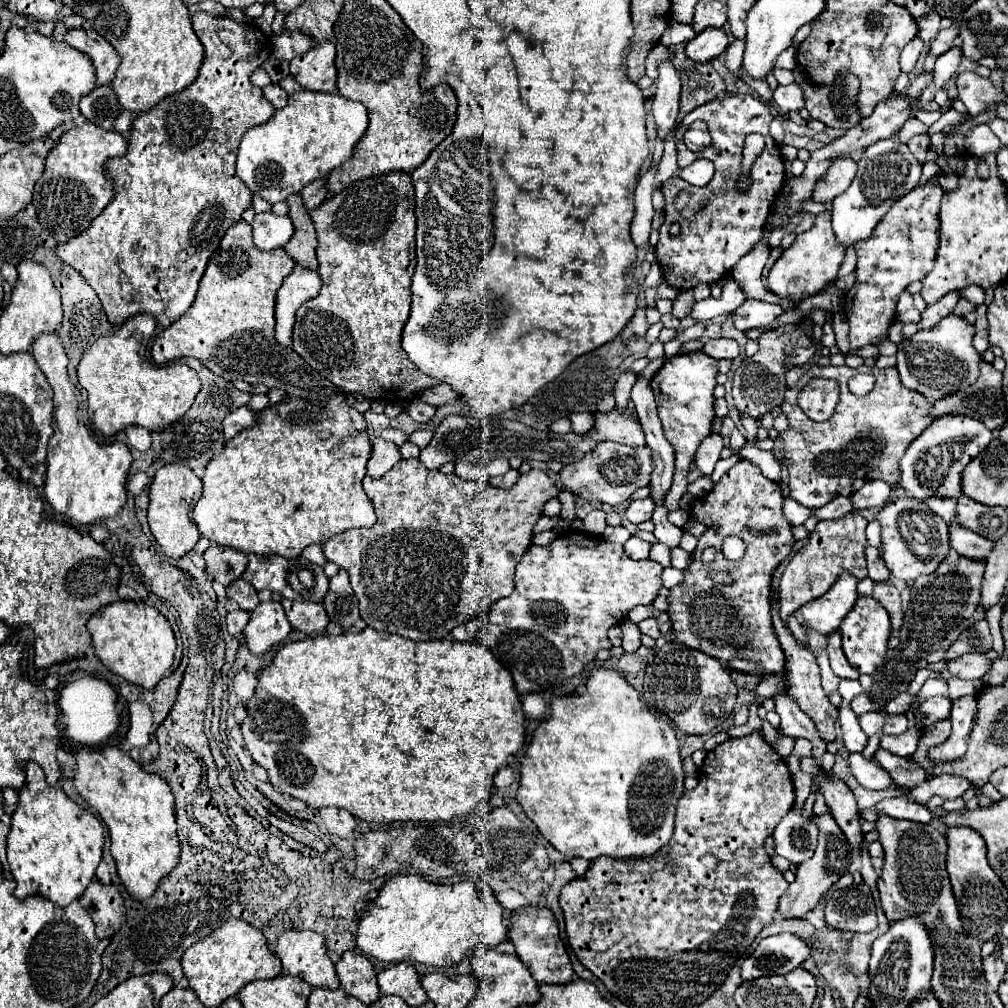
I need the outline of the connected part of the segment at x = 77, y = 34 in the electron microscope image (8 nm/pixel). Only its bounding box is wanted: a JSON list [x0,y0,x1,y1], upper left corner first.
[65,27,121,87]

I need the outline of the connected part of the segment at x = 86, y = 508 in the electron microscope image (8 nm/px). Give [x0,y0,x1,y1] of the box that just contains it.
[31,335,133,525]

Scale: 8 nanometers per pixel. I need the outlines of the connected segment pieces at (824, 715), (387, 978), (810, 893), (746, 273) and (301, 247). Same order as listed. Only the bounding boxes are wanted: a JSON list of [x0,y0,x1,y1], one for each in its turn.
[[771,589,839,741],[377,963,427,1007],[779,813,851,919],[733,239,791,309],[285,195,317,271]]

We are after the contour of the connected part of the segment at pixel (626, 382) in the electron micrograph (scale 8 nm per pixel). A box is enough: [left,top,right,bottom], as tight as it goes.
[613,371,635,409]

